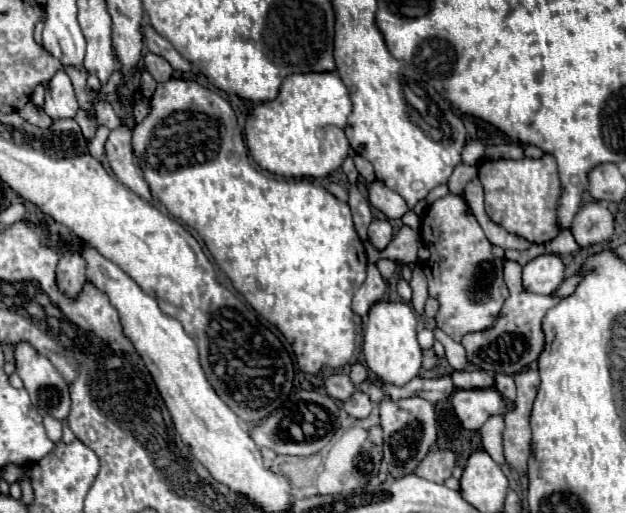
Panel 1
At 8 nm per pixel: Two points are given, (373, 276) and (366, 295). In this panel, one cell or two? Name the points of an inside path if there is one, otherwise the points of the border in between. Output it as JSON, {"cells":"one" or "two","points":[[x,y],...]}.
{"cells":"one","points":[[370,286]]}

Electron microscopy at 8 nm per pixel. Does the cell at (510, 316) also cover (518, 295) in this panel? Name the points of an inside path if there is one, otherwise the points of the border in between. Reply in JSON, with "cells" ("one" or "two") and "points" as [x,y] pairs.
{"cells":"one","points":[[515,307]]}

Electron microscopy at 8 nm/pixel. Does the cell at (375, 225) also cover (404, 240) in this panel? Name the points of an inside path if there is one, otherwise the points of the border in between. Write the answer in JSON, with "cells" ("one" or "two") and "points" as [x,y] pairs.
{"cells":"two","points":[[367,241],[376,250],[380,251],[388,247],[395,234]]}

